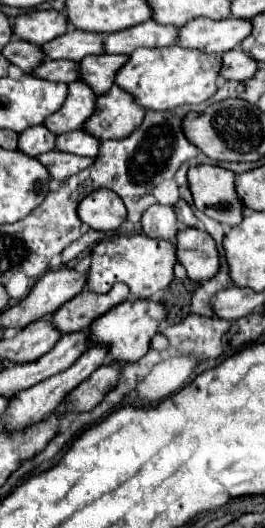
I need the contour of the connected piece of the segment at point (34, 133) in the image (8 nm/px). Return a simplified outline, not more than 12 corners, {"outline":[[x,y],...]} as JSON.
{"outline":[[37,125],[19,135],[17,151],[39,157],[55,135]]}

